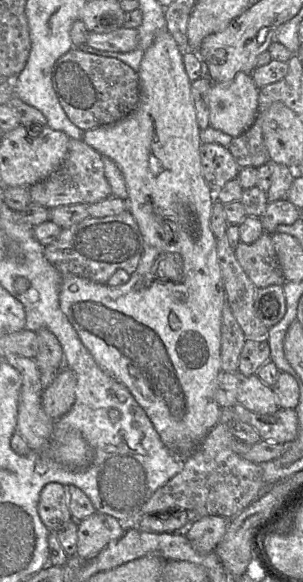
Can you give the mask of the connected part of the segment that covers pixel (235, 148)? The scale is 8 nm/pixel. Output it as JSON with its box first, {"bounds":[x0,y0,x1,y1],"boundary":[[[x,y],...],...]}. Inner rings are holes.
{"bounds":[228,114,271,168],"boundary":[[[259,114],[245,133],[232,139],[228,149],[240,168],[259,168],[264,164],[271,163],[263,139]]]}

